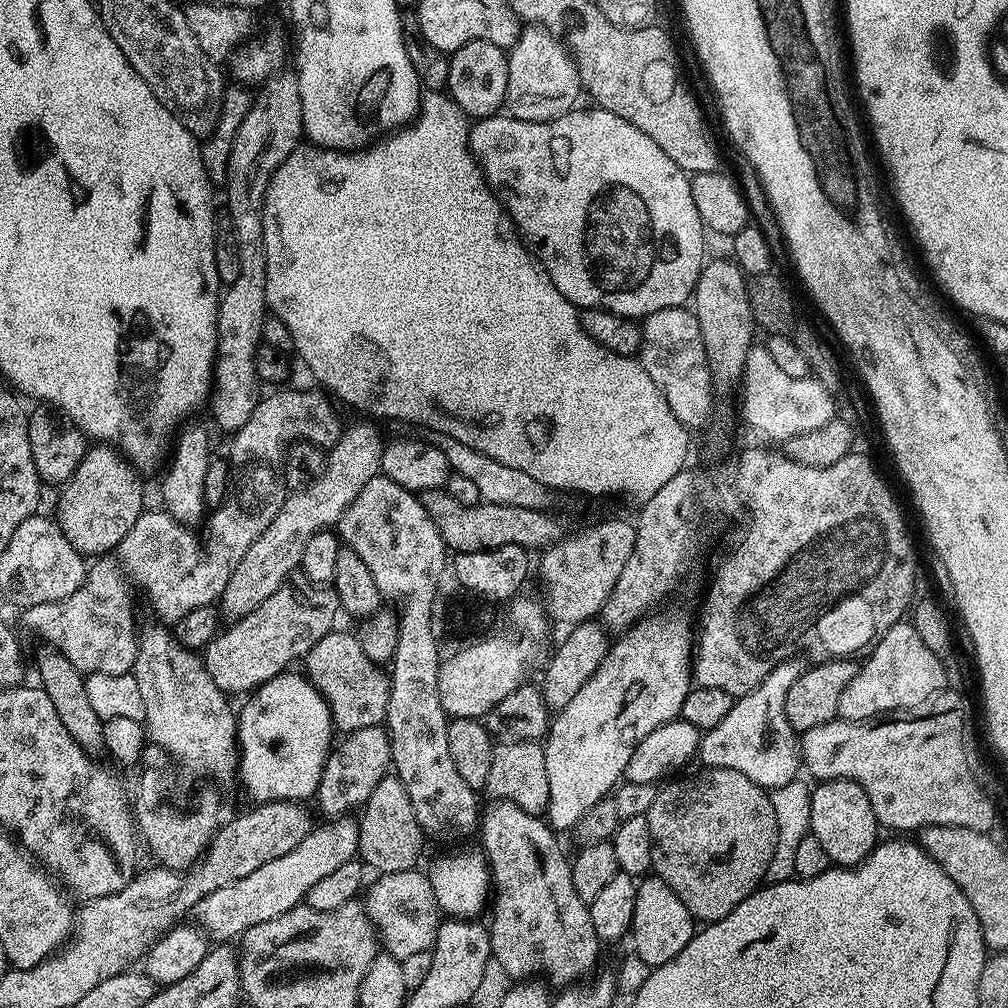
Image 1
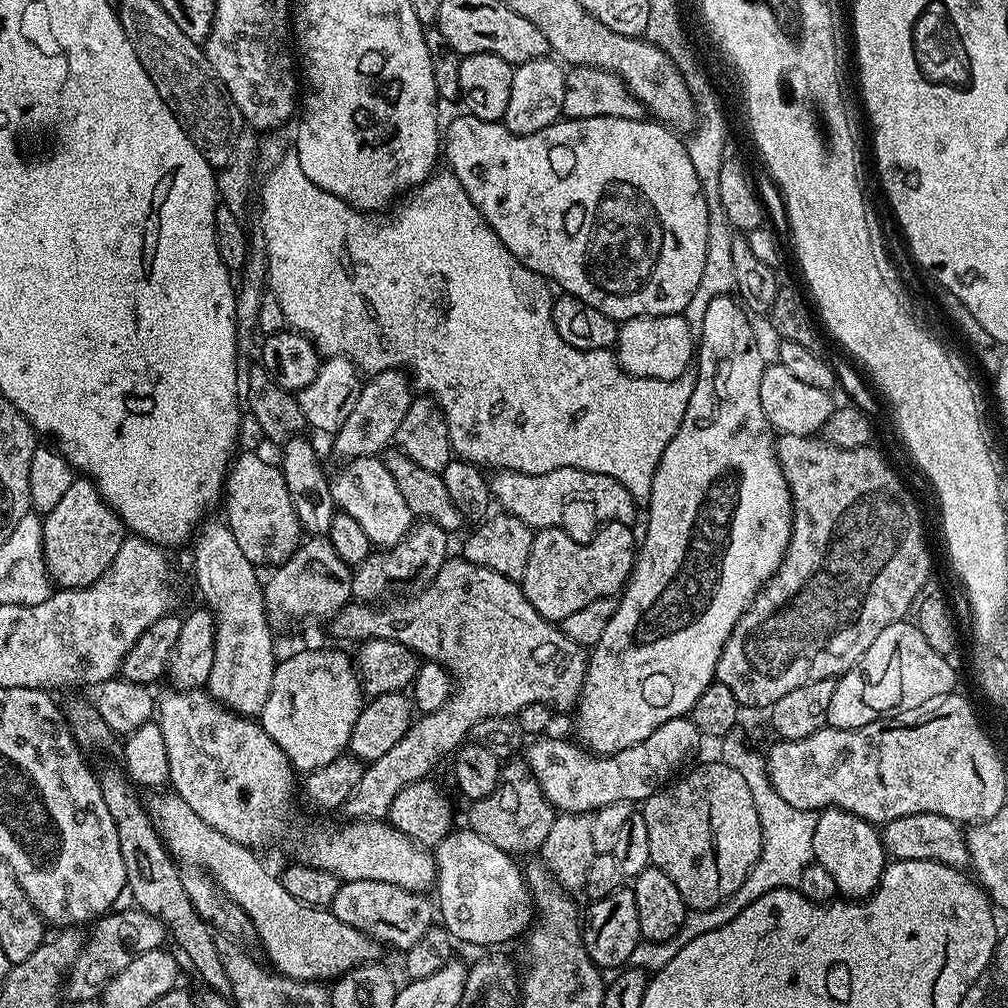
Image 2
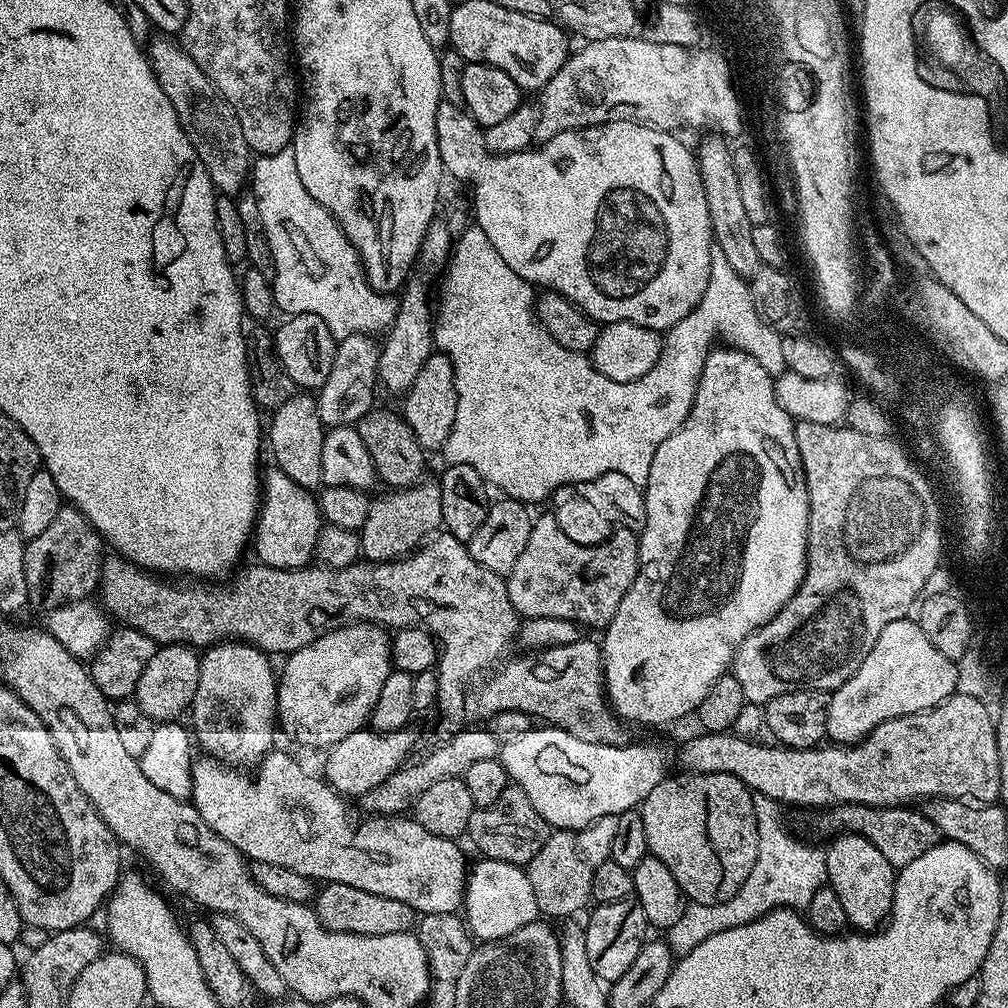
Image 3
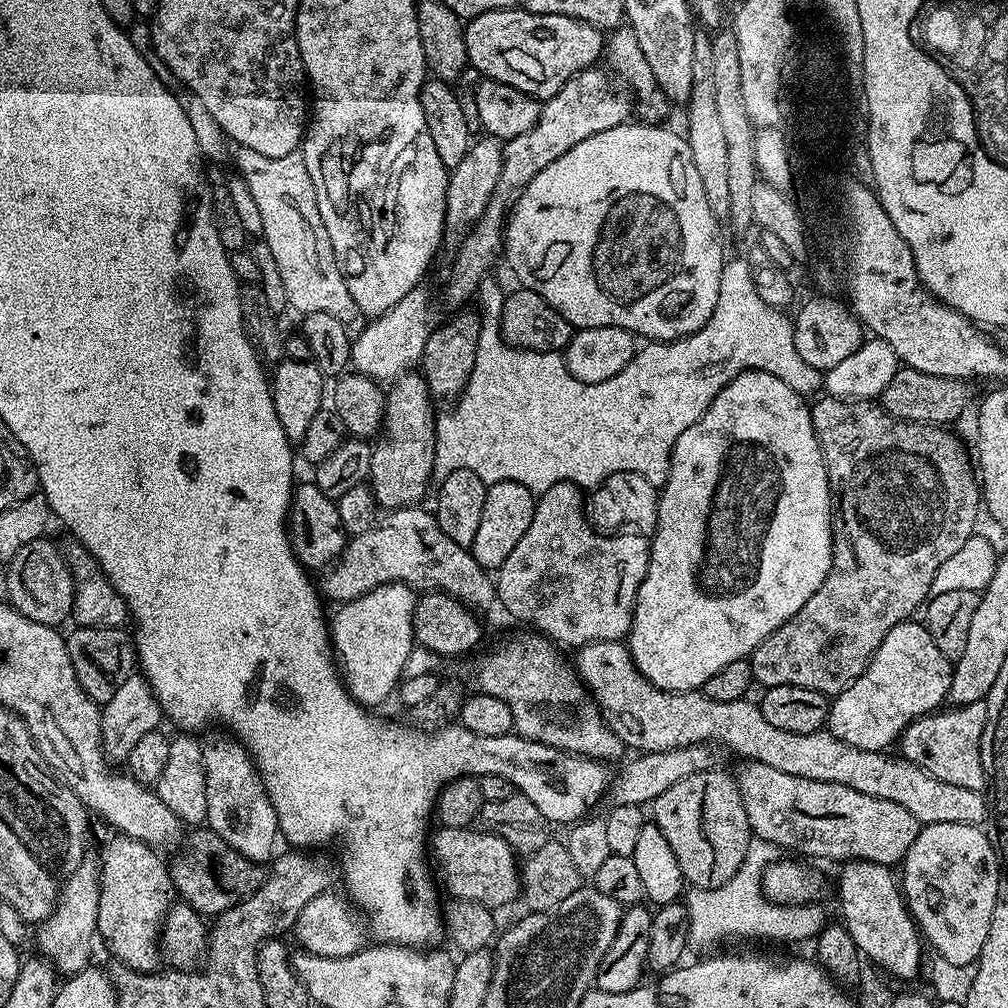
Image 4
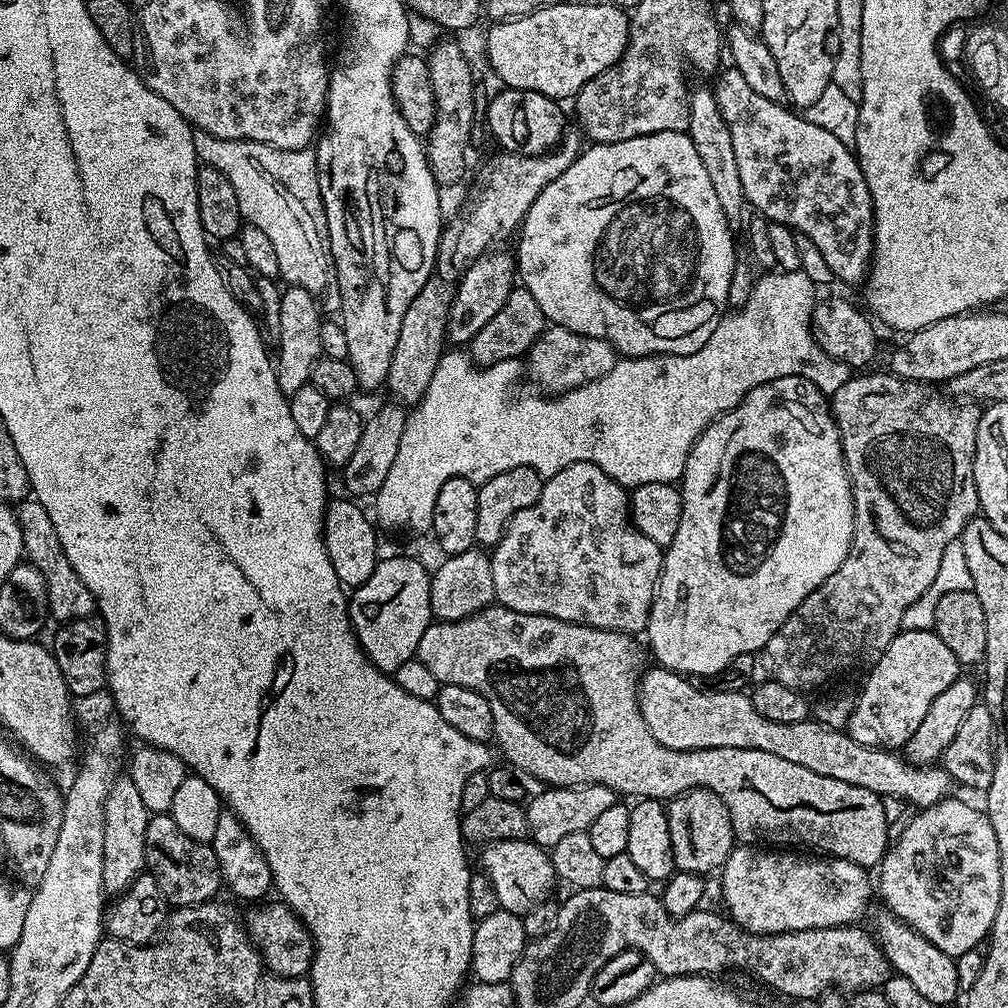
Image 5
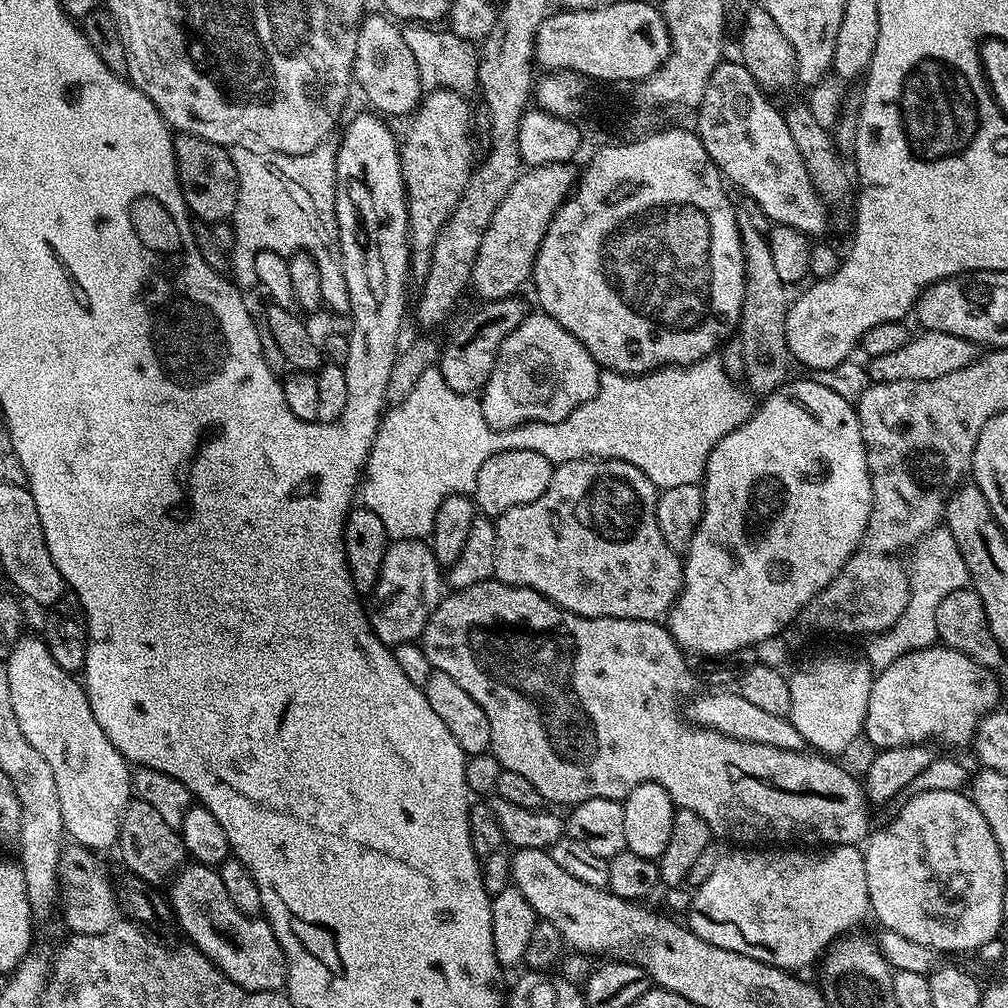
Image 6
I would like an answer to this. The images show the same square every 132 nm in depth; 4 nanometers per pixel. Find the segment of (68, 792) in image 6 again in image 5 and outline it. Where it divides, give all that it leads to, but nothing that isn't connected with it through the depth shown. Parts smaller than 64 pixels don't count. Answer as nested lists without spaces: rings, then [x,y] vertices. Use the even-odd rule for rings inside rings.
[[[117,778],[112,782],[104,807],[104,857],[102,858],[102,882],[105,893],[127,892],[137,876],[145,871],[146,826],[150,813],[138,795],[134,782]]]

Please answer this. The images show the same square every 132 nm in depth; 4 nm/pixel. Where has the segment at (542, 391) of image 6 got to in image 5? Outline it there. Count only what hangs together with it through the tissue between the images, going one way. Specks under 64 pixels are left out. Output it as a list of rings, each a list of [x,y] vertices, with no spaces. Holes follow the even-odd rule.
[[[545,327],[544,333],[534,342],[534,346],[526,353],[526,372],[532,375],[537,389],[548,394],[569,392],[583,384],[602,378],[602,374],[610,374],[616,365],[618,353],[605,340],[593,336],[574,334],[565,328]],[[528,360],[528,364],[527,364]]]

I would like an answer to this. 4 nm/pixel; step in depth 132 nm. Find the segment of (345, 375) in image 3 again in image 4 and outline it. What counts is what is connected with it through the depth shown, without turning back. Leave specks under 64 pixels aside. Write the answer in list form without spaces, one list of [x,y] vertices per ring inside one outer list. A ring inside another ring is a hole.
[[[493,198],[491,201],[488,203],[488,208],[485,210],[485,212],[480,215],[479,220],[476,221],[475,224],[472,225],[471,228],[469,228],[468,232],[466,235],[462,237],[462,239],[459,241],[460,244],[460,249],[457,250],[456,252],[456,257],[453,258],[452,260],[452,269],[449,270],[448,276],[448,285],[445,286],[444,288],[444,293],[441,294],[440,297],[437,298],[436,304],[432,304],[432,296],[430,293],[427,292],[426,289],[424,289],[424,286],[417,286],[414,290],[410,290],[410,294],[406,294],[406,298],[402,298],[402,302],[398,302],[395,304],[393,308],[390,310],[386,310],[385,312],[381,312],[379,316],[369,319],[367,321],[368,325],[365,326],[364,329],[361,330],[360,333],[357,334],[355,333],[354,339],[352,340],[352,358],[350,361],[351,367],[355,369],[355,371],[359,372],[360,375],[362,376],[369,376],[372,380],[377,381],[377,382],[391,382],[396,379],[396,377],[400,376],[403,372],[409,371],[413,366],[419,365],[420,362],[420,355],[422,354],[422,350],[426,346],[426,338],[430,338],[430,334],[432,333],[433,330],[436,328],[440,327],[441,324],[444,323],[446,319],[446,311],[444,312],[444,308],[452,308],[448,310],[460,310],[465,307],[464,300],[468,300],[477,295],[480,283],[484,281],[484,279],[489,275],[488,272],[491,270],[492,267],[495,266],[496,264],[496,259],[501,259],[502,256],[502,249],[504,246],[504,226],[506,223],[506,204],[504,208],[504,204],[502,201],[499,200],[499,198]]]

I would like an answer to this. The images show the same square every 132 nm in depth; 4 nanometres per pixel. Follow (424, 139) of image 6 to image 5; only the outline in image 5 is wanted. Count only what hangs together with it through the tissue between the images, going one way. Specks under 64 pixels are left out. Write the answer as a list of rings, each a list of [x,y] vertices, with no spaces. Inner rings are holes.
[[[444,40],[441,44],[436,44],[432,48],[432,53],[427,53],[426,56],[428,62],[428,69],[430,70],[430,86],[434,86],[434,98],[436,99],[436,121],[434,122],[434,126],[429,130],[428,135],[426,137],[426,151],[428,154],[428,165],[430,166],[430,170],[434,174],[434,178],[436,179],[437,184],[441,186],[447,186],[447,184],[456,184],[460,179],[464,176],[464,163],[468,160],[468,143],[472,140],[472,123],[476,120],[476,104],[472,99],[476,96],[476,88],[472,85],[472,68],[468,65],[468,60],[464,57],[464,52],[459,48],[458,45],[455,44],[452,40]]]

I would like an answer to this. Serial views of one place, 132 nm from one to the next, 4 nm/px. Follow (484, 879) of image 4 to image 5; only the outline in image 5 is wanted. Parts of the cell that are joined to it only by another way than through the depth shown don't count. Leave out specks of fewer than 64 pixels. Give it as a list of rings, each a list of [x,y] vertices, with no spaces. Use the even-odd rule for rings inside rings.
[[[531,839],[503,840],[483,845],[480,856],[482,874],[494,886],[494,894],[498,894],[498,902],[505,912],[523,917],[528,911],[530,902],[544,902],[549,899],[552,887],[558,884],[558,877],[552,857],[545,849],[533,844]]]

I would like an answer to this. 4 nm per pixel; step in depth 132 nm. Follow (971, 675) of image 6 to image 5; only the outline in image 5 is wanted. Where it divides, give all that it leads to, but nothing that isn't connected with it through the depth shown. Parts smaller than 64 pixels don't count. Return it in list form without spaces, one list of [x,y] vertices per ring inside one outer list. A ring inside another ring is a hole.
[[[901,630],[886,646],[882,658],[867,669],[868,681],[860,697],[855,697],[846,725],[848,735],[867,748],[903,749],[922,718],[926,718],[930,702],[953,684],[961,672],[962,666],[950,654],[950,646],[934,630]]]

